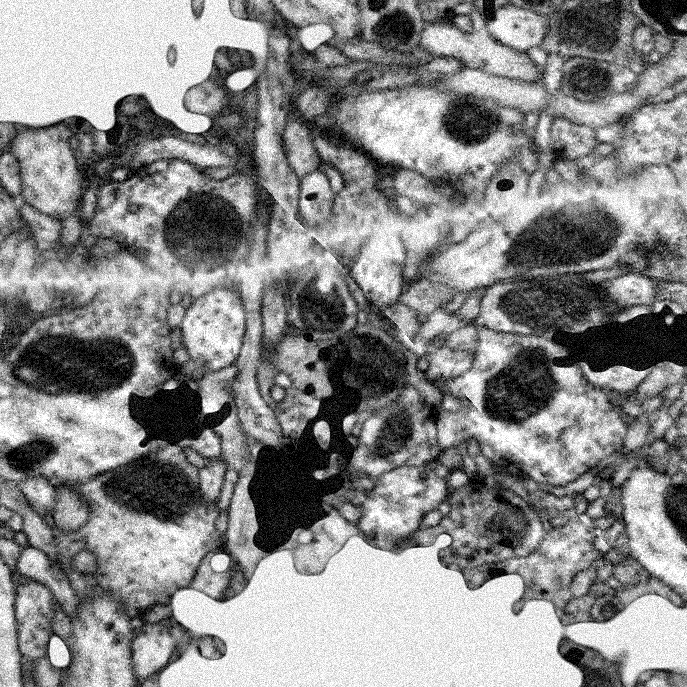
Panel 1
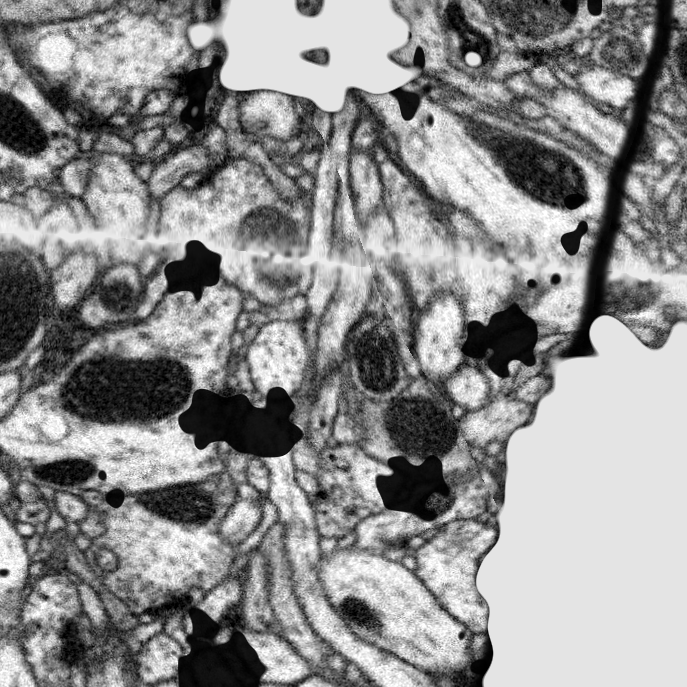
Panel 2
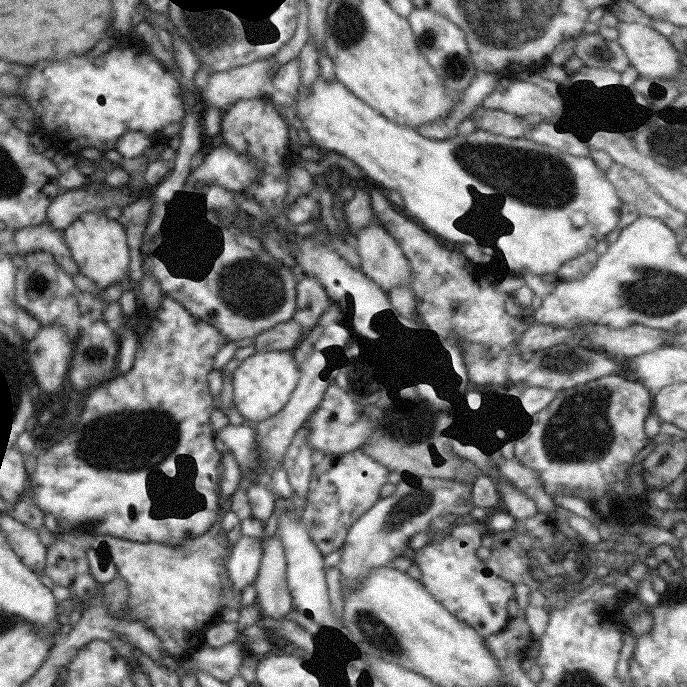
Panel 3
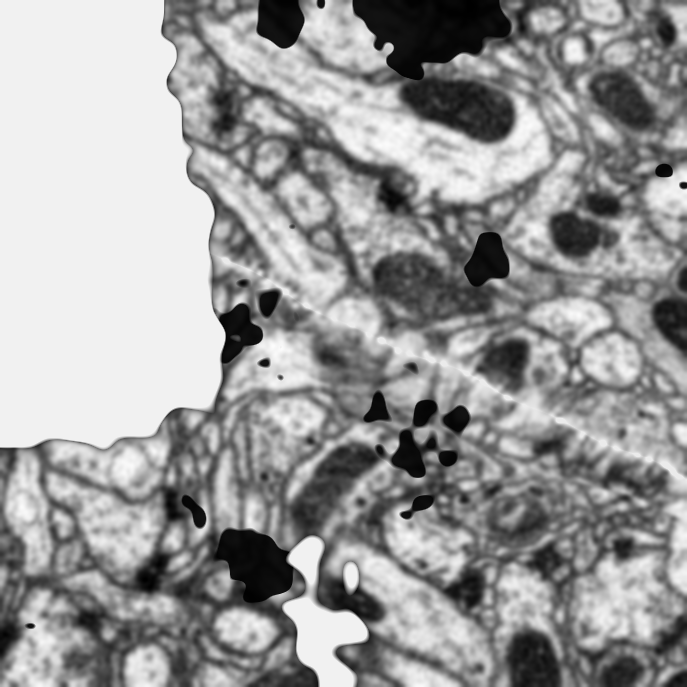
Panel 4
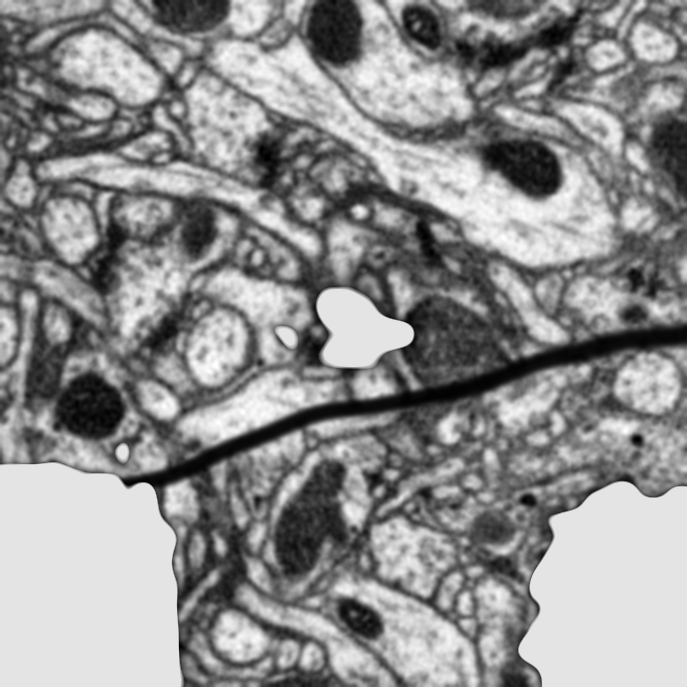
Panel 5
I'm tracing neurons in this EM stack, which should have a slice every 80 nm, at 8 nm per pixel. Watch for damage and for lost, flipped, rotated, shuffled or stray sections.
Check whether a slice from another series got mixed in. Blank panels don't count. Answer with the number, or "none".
none

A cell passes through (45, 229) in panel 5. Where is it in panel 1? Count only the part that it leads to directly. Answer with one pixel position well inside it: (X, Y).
(50, 180)

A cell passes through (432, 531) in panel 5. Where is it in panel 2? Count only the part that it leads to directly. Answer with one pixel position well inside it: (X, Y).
(450, 560)

